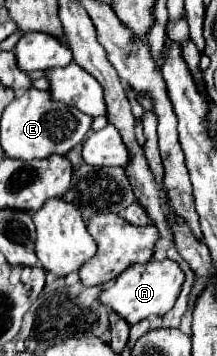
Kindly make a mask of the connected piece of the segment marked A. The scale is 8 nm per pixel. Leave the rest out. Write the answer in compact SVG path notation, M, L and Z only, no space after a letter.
M152 259L144 265L132 265L124 273L120 273L120 277L116 277L116 283L110 289L106 289L100 299L112 311L116 311L122 319L126 319L130 325L134 325L150 315L156 315L156 317L166 315L174 307L174 303L182 291L182 283L184 283L184 273L176 261Z

